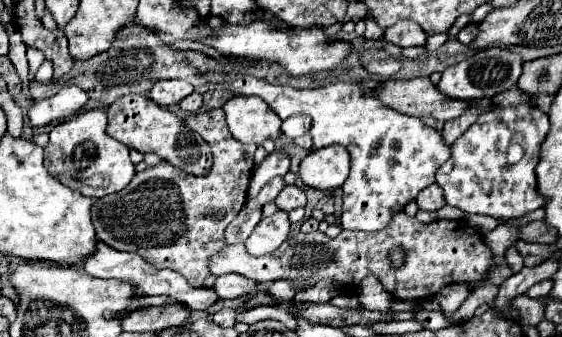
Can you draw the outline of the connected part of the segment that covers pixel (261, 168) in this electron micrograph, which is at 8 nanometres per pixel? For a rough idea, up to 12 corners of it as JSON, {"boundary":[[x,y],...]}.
{"boundary":[[271,152],[253,170],[249,196],[257,196],[263,182],[289,172],[289,156]]}

